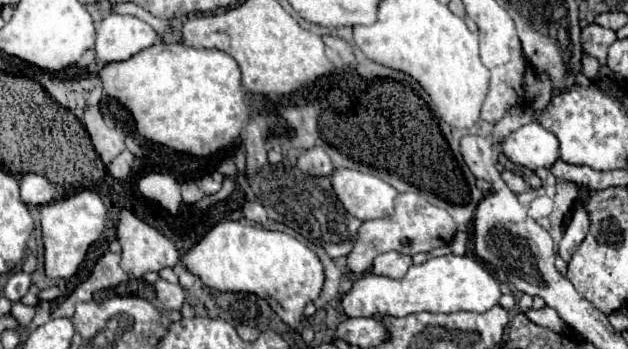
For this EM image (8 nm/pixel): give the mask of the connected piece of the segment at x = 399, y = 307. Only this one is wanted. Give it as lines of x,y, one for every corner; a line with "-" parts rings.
446,255
430,257
422,265
412,265
404,279
390,279
374,273
366,273
356,279
352,289
342,299
342,307
348,317
374,317
374,315
392,315
406,317
410,313
428,311
428,313
456,313
456,311
476,311
484,313
490,307
498,305
502,297
500,281
490,273
482,261
470,257

